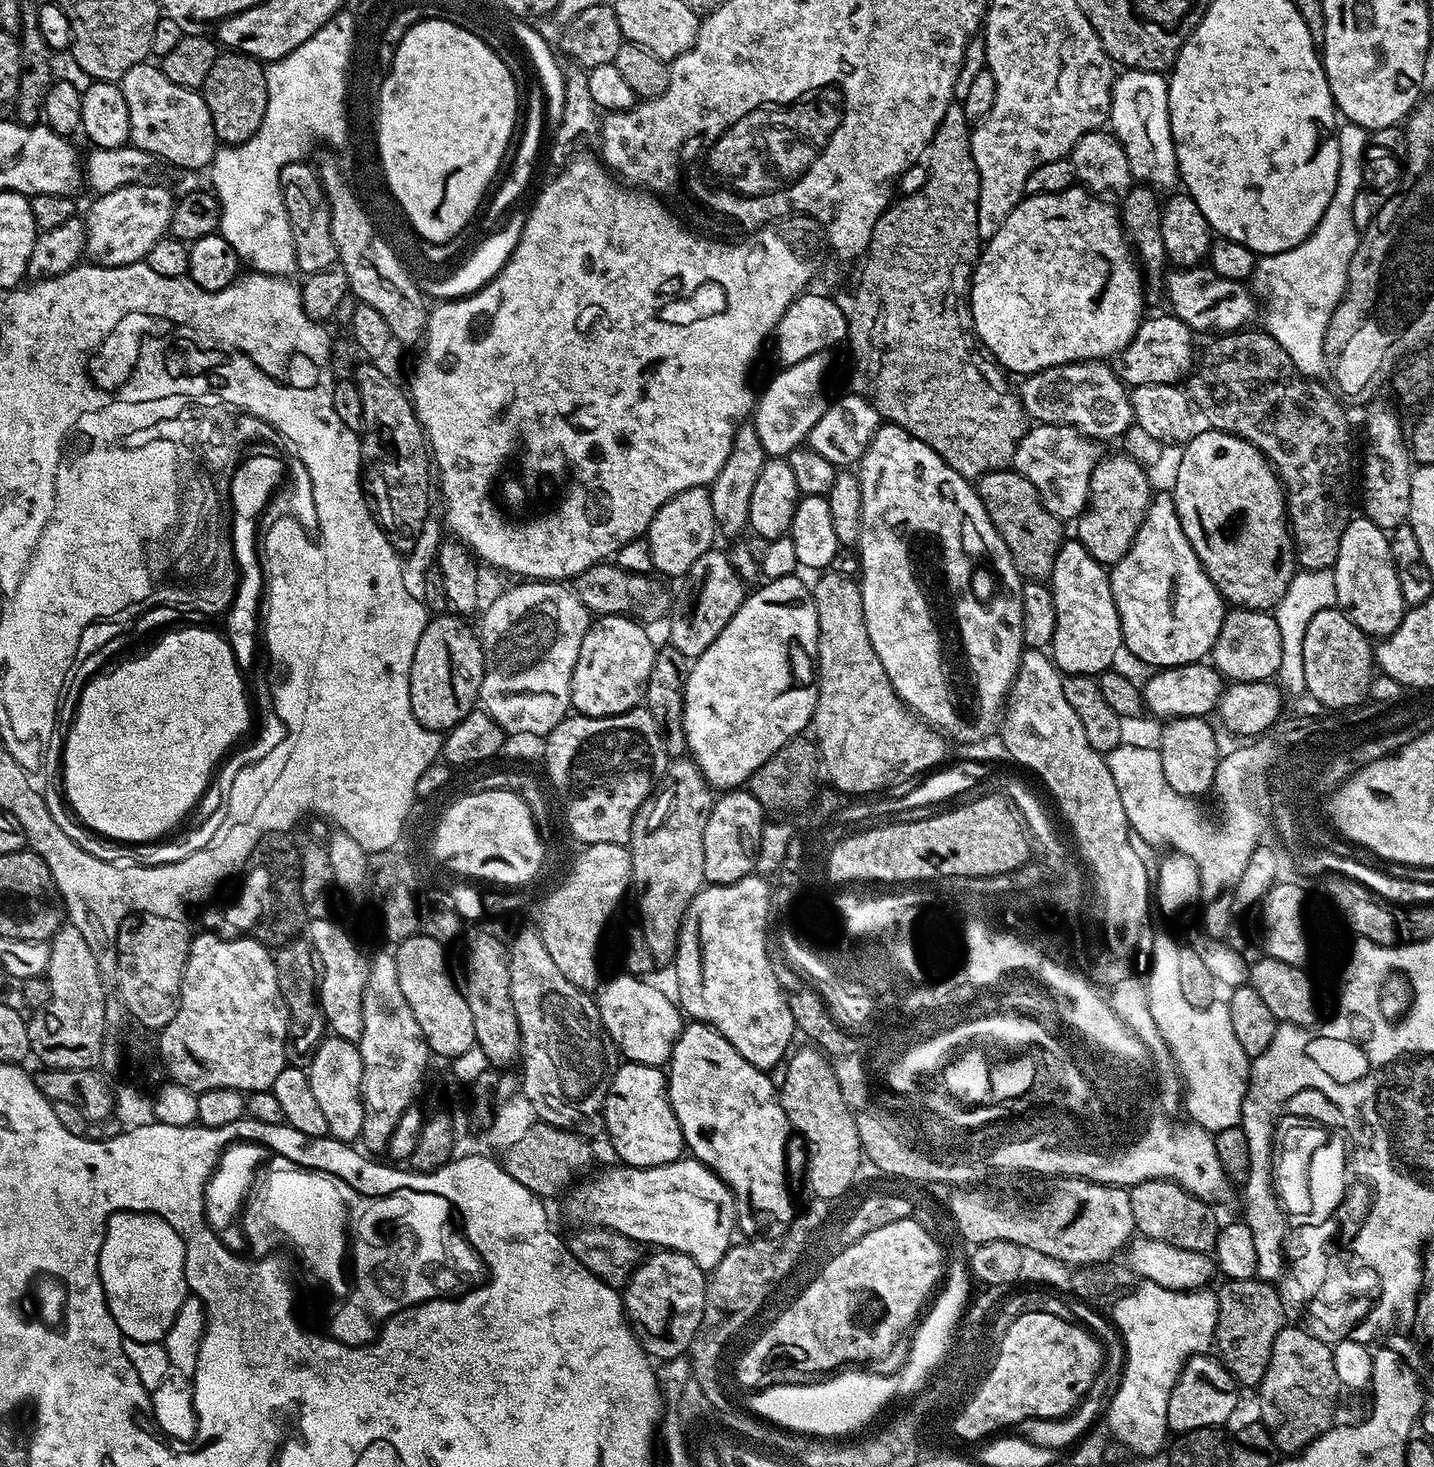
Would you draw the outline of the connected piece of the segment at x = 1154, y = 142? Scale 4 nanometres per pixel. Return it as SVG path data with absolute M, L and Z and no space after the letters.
M1124 70L1112 81L1110 131L1126 150L1133 181L1153 190L1175 189L1178 184L1176 151L1170 130L1168 113L1168 82L1163 75L1139 70Z

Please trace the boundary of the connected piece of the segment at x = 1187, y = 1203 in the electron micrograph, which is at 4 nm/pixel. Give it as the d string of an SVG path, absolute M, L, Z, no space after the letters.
M1172 1180L1138 1182L1128 1188L1128 1193L1139 1235L1158 1242L1170 1242L1170 1246L1178 1246L1178 1250L1211 1253L1215 1249L1222 1224L1216 1221L1211 1203L1198 1199Z

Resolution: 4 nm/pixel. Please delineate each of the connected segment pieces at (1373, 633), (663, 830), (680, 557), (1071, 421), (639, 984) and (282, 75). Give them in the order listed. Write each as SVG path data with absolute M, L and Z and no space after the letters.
M1365 518L1349 520L1342 534L1342 542L1338 542L1338 558L1331 567L1334 574L1334 590L1336 603L1341 612L1347 614L1350 622L1358 626L1370 638L1387 638L1402 622L1406 605L1402 598L1402 586L1398 586L1398 570L1394 570L1394 558L1390 554L1390 536L1387 531Z
M687 755L669 759L668 769L655 793L632 819L632 882L630 900L640 915L639 928L655 963L671 965L676 959L680 923L692 899L705 887L704 827L714 803L714 792L696 761Z
M707 487L682 490L670 502L666 502L654 514L646 533L646 539L650 546L650 558L652 567L664 576L676 576L683 578L690 566L702 558L702 554L713 551L718 531L711 506L711 494Z
M1081 360L1048 367L1041 372L1033 372L1031 376L1023 377L1024 385L1018 388L1018 395L1024 404L1024 411L1036 424L1070 425L1091 440L1114 438L1124 433L1134 424L1131 395L1119 375L1113 369L1111 371L1108 366L1105 361Z
M627 972L605 979L596 990L594 999L604 1032L613 1047L622 1052L629 1063L663 1067L673 1052L674 1042L681 1034L684 1018L680 1008L666 999L653 983Z
M342 10L338 14L334 14L334 18L330 18L330 22L326 22L326 26L322 26L322 30L318 30L318 34L306 38L306 42L302 42L302 46L298 46L298 50L286 54L286 58L273 60L267 65L266 90L268 91L268 101L266 102L266 114L262 118L262 126L258 126L254 138L250 138L242 144L229 144L227 146L217 147L214 158L212 159L210 165L212 184L210 184L210 188L220 200L219 235L224 236L226 242L230 242L230 246L234 246L236 257L253 272L265 272L267 276L283 276L288 278L293 275L291 272L295 273L297 271L296 255L294 254L294 238L290 230L290 218L286 214L284 194L280 191L280 175L286 165L304 160L305 157L307 157L307 152L315 145L317 146L318 142L321 145L325 145L330 138L323 138L324 136L338 136L338 134L336 134L336 104L342 103L342 90L344 88L344 56L348 56L347 41L349 38L352 38L352 31L354 31L354 18L352 15L353 13L348 10Z

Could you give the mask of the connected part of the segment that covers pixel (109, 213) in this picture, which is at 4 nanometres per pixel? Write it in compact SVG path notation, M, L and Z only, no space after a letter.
M152 183L127 184L95 197L96 201L84 220L84 250L91 263L107 268L141 263L147 257L150 246L154 246L154 242L166 235L172 221L174 195L170 189Z

